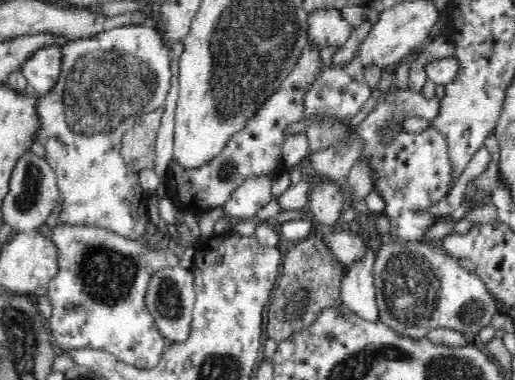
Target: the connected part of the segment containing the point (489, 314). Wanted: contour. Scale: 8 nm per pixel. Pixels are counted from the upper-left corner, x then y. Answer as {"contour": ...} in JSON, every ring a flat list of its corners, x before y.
{"contour":[[384,240,375,258,373,274,380,321,411,339,426,337,437,327,463,335,473,332,477,337,499,312,485,281,477,273,465,270,459,259,449,256,438,246]]}

